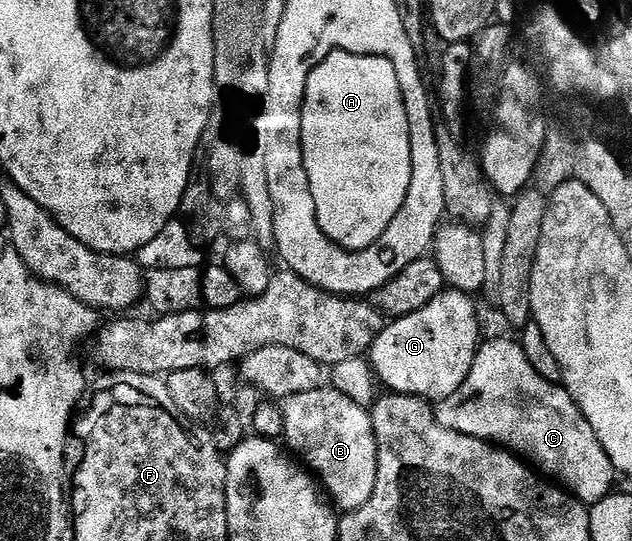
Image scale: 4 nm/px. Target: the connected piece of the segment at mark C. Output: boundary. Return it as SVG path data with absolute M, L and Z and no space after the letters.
M499 337L496 341L484 340L475 351L473 367L469 375L465 375L465 383L461 383L457 391L438 402L435 414L445 427L461 435L489 441L530 463L544 478L566 489L572 497L588 507L605 499L616 488L615 468L609 455L605 455L605 447L601 447L593 427L589 427L589 419L585 419L585 415L562 384L541 379L541 375L533 371L533 363L529 363L518 340L510 341L507 337Z

